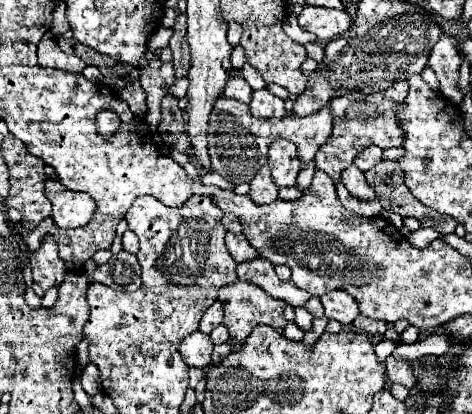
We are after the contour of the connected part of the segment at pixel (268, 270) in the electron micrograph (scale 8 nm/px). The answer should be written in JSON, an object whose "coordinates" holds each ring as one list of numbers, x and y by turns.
{"coordinates":[[256,258,256,260,250,260,250,262,238,264,238,278,260,286,270,296,274,296,278,300,284,300,292,308,304,306,306,300,310,298,310,294,306,290,296,288,292,282,282,282,276,276,274,266,268,260,264,260,264,258]]}

